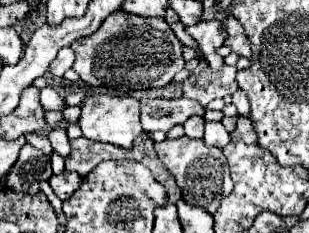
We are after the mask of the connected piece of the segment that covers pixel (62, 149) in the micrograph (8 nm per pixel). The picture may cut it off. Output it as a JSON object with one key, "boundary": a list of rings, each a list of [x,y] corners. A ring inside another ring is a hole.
{"boundary":[[[54,127],[48,131],[48,139],[54,147],[56,153],[60,153],[62,157],[66,157],[70,153],[70,143],[68,143],[68,135],[66,135],[66,129],[62,127]]]}

